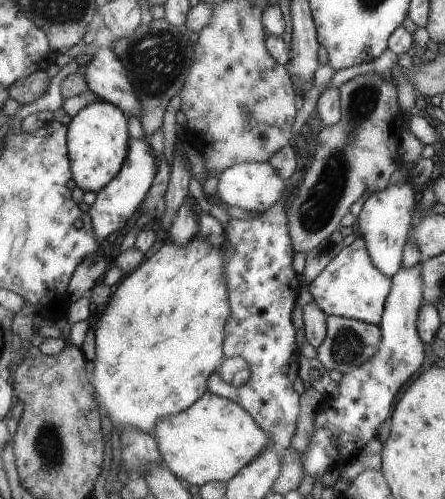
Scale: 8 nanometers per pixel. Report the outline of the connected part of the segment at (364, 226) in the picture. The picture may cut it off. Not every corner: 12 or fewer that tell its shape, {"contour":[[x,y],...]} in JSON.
{"contour":[[386,185],[356,216],[371,263],[401,267],[413,189]]}

